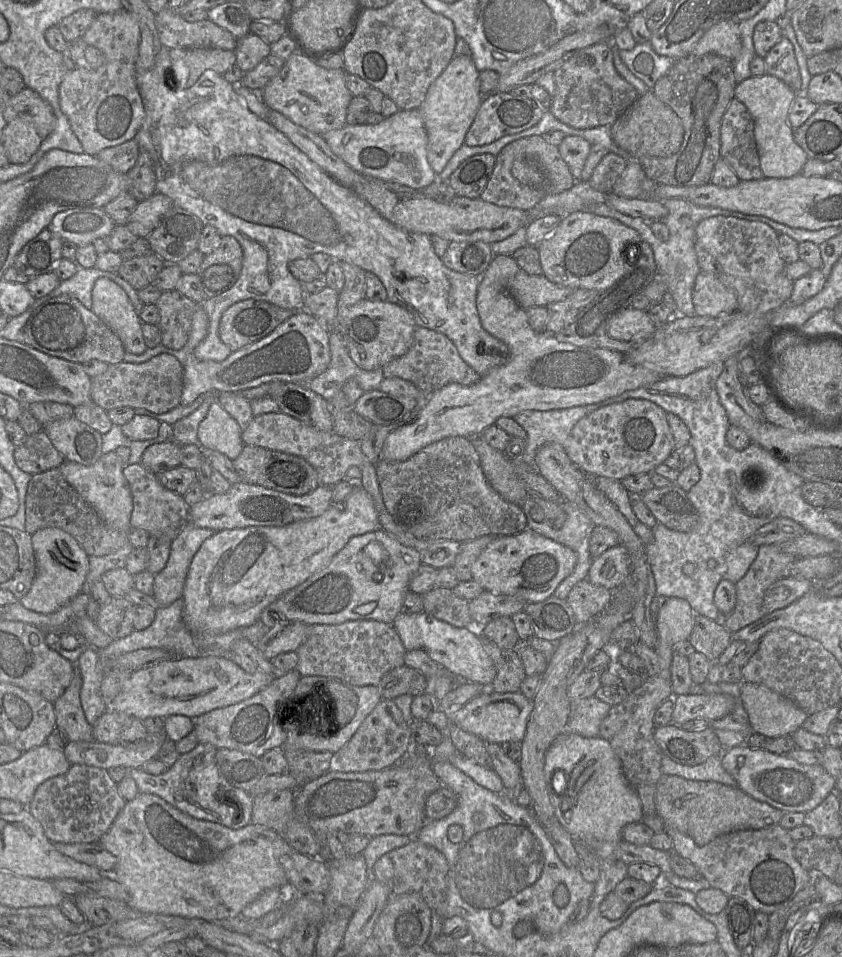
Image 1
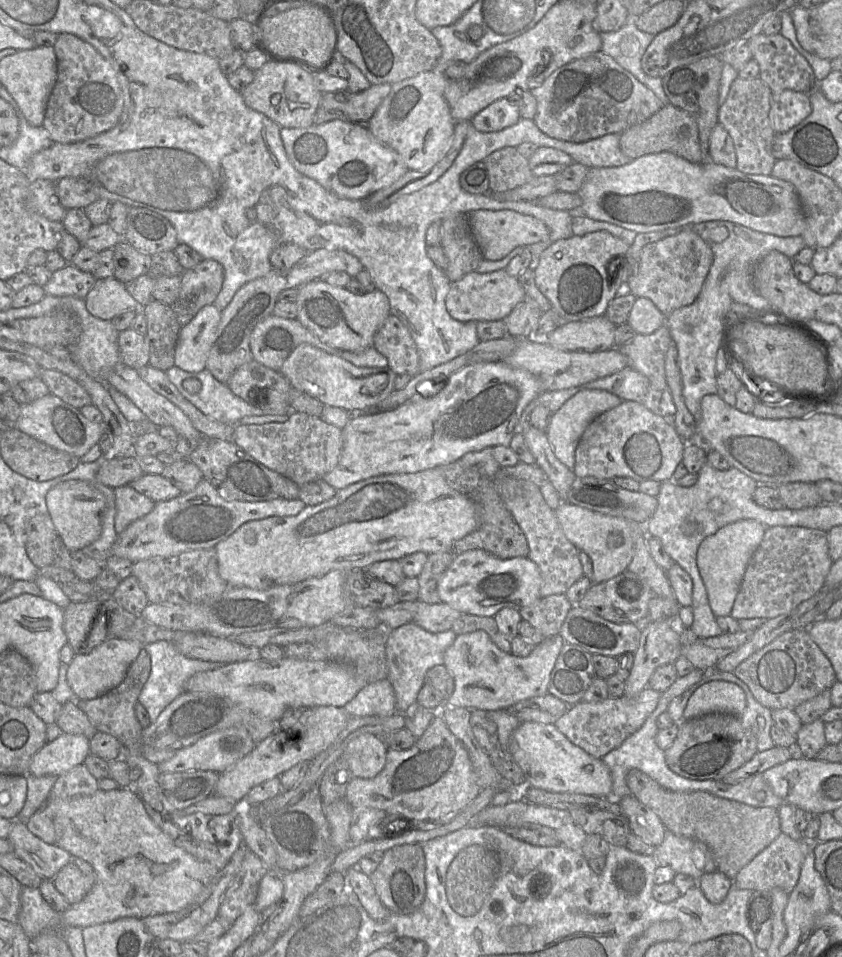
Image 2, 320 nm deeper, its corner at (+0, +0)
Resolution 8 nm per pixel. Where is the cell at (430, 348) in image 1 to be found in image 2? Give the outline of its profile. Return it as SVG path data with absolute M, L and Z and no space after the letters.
M389 315L377 330L373 347L388 360L397 375L415 376L420 372L416 343L408 328L396 316Z

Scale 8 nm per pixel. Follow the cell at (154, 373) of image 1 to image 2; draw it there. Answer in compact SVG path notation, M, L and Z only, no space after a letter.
M42 368L40 378L47 385L51 394L73 407L80 409L92 404L88 392L68 375L57 370Z

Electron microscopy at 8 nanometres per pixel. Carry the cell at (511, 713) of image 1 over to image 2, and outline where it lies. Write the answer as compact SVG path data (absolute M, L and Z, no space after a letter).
M521 722L509 740L509 752L525 776L525 786L554 793L576 793L596 797L610 797L612 778L608 767L601 759L594 758L570 742L554 724Z

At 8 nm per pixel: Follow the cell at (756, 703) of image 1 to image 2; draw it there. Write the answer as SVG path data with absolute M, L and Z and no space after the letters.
M713 681L699 687L689 698L683 720L690 720L710 713L727 713L740 716L746 707L746 696L736 684Z

